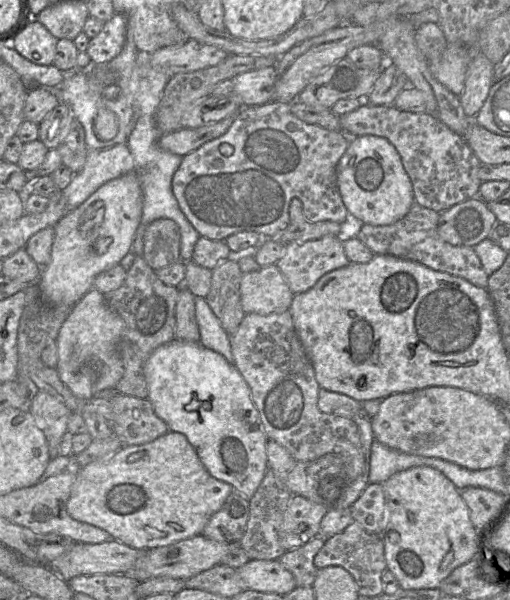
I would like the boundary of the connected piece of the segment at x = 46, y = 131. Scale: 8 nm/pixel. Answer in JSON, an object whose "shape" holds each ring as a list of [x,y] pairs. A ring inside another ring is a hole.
{"shape":[[[60,103],[39,124],[39,140],[48,149],[58,148],[66,137],[72,121],[69,107]]]}

